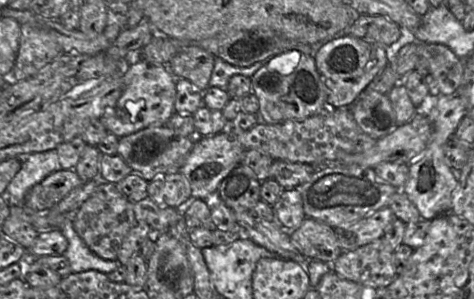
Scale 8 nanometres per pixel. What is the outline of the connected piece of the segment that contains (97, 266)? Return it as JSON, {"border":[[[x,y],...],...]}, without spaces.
{"border":[[[73,214],[65,220],[59,230],[68,241],[63,256],[69,261],[72,273],[96,270],[108,274],[119,266],[117,260],[105,260],[89,249],[74,229]]]}

